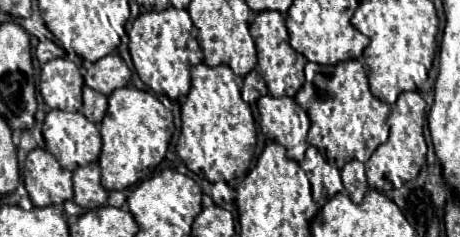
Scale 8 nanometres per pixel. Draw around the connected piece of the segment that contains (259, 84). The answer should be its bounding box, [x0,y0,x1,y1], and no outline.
[241,71,269,103]

